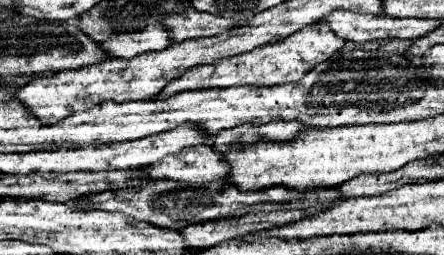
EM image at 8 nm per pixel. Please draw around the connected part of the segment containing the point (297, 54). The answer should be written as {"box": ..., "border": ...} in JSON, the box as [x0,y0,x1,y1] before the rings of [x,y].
{"box":[159,25,345,99],"border":[[[307,25],[299,33],[293,33],[291,37],[285,37],[283,41],[263,45],[255,51],[231,57],[231,59],[219,59],[215,63],[199,65],[189,69],[183,77],[167,83],[159,99],[167,99],[179,91],[191,91],[191,89],[209,89],[209,87],[233,87],[233,85],[279,85],[279,83],[295,83],[305,73],[311,71],[321,61],[327,61],[333,53],[337,53],[345,45],[343,39],[339,39],[331,27],[323,25]]]}

